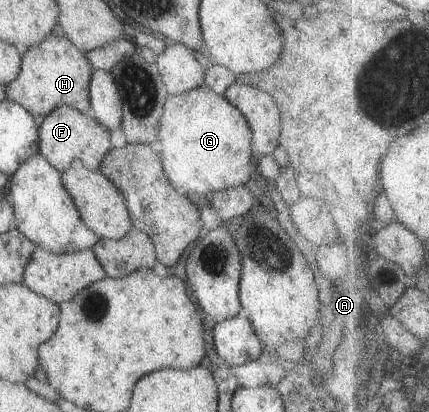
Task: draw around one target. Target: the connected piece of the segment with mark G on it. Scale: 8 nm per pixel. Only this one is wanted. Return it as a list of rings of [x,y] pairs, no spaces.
[[[205,84],[178,95],[166,95],[158,128],[159,156],[167,180],[181,194],[207,196],[232,186],[249,185],[251,172],[258,169],[250,147],[251,137],[249,125],[239,110]]]

